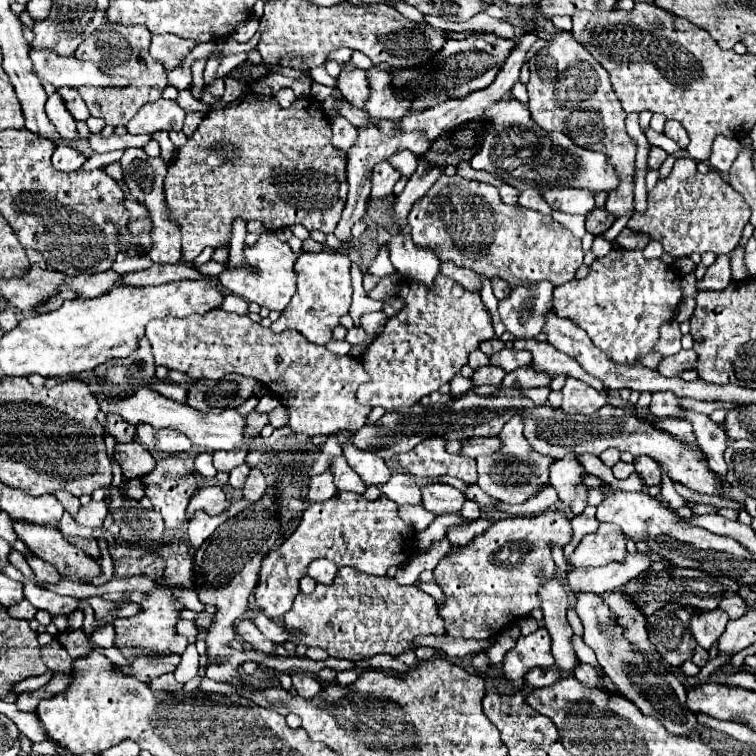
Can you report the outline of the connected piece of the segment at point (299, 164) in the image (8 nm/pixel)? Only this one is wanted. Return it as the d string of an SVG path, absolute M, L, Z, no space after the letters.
M248 93L242 101L238 101L236 105L228 105L224 109L212 109L206 113L204 121L200 123L198 131L188 139L186 145L182 145L176 151L176 161L168 167L168 175L164 179L164 193L166 193L166 203L172 211L172 217L180 223L180 231L182 231L182 261L184 263L192 263L204 247L224 247L230 243L232 239L232 223L236 219L244 219L244 221L260 221L266 229L276 231L282 227L290 227L290 225L304 225L308 231L322 231L322 233L332 233L338 225L342 207L346 203L346 157L338 155L338 151L332 147L330 143L330 121L324 115L320 101L316 101L314 97L300 97L296 99L290 107L280 107L280 103L276 101L274 95L258 95L258 93Z

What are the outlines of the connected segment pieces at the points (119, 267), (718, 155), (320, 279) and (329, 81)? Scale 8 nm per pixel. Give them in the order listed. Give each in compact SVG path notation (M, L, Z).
M118 255L116 261L114 261L114 265L112 265L112 269L118 271L118 273L122 273L122 275L126 275L126 273L136 273L136 271L148 269L152 265L154 265L154 261L148 255L144 255L140 259L124 259L122 255Z
M718 137L714 139L714 145L712 145L712 155L710 155L710 165L712 169L720 171L720 173L728 173L732 163L736 161L738 153L740 153L740 143L738 139L728 139L728 137Z
M300 253L296 259L298 269L298 291L286 309L280 313L280 319L272 323L274 333L286 329L300 331L310 343L326 345L332 339L332 329L338 325L338 319L348 313L352 303L352 281L350 281L350 259L342 253Z
M325 63L320 67L314 68L312 71L310 71L310 74L312 79L316 83L323 84L325 86L330 86L333 88L337 87L337 78L333 78L326 74Z

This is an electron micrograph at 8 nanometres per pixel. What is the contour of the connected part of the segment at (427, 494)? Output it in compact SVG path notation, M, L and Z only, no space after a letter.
M430 483L422 487L422 503L434 515L458 513L464 505L466 497L460 489L446 483Z

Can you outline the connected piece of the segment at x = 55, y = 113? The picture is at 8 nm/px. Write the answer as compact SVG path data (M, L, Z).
M52 93L46 103L48 103L48 105L46 105L46 115L50 117L52 125L58 129L58 133L62 135L62 139L66 139L68 143L80 141L80 135L78 135L78 131L76 131L76 121L74 121L74 117L66 111L62 99L58 99L58 95Z

